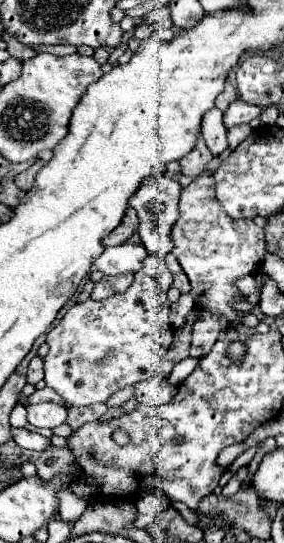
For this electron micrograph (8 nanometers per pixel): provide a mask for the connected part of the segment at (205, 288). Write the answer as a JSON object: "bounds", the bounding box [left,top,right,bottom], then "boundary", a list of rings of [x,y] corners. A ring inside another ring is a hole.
{"bounds":[171,176,267,356],"boundary":[[[199,176],[181,192],[179,200],[179,220],[171,230],[173,254],[179,260],[191,282],[191,296],[195,300],[201,318],[195,320],[191,328],[191,356],[205,356],[219,332],[227,330],[239,312],[233,308],[233,300],[241,294],[237,280],[247,274],[257,274],[261,262],[267,254],[265,234],[253,220],[231,220],[227,212],[213,200],[213,178]]]}

